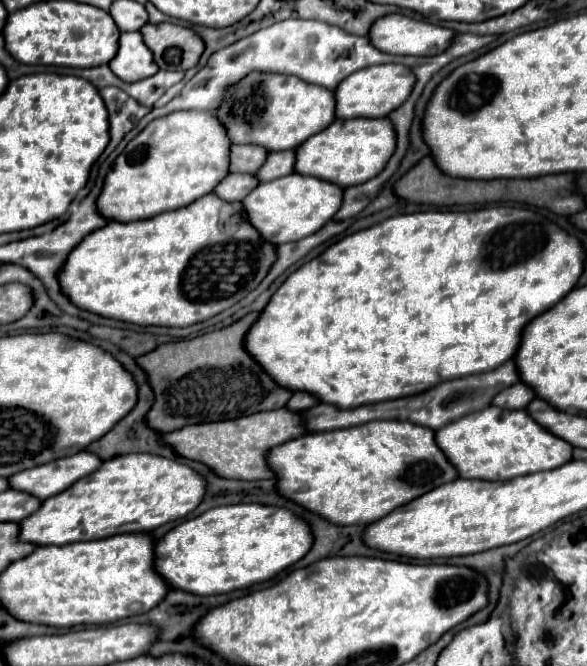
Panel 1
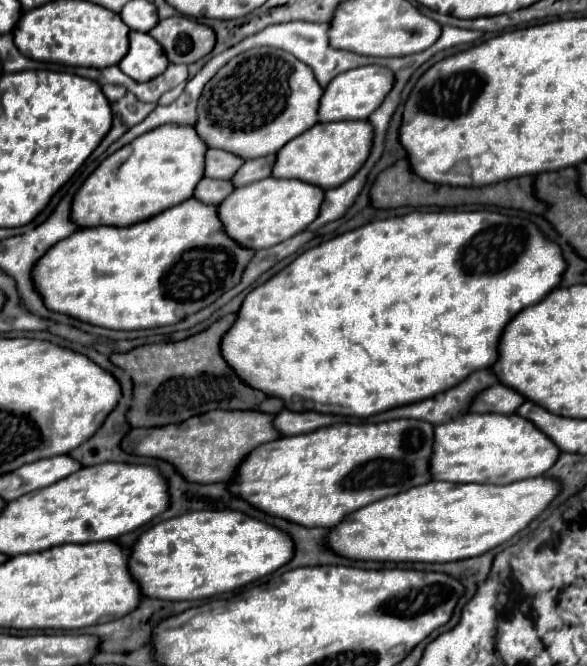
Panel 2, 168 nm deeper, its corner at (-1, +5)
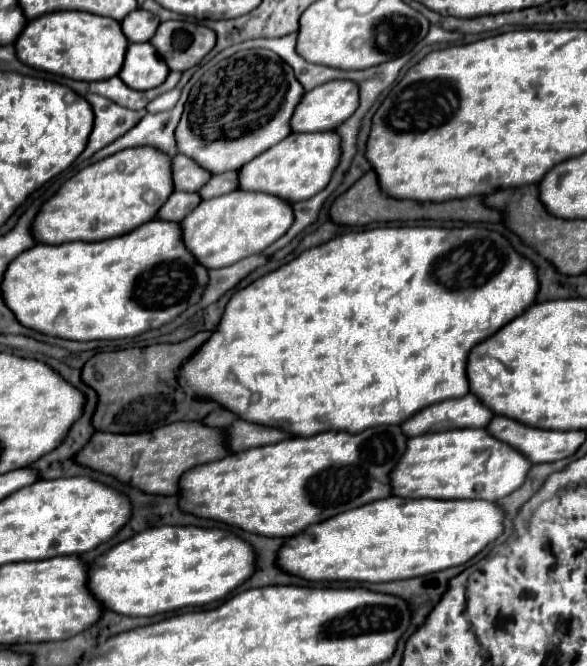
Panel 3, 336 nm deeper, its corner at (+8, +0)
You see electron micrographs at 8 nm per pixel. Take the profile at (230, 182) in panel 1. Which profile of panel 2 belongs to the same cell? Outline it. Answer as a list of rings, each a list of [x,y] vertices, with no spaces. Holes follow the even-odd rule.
[[[204,177],[196,189],[192,197],[200,197],[200,201],[204,201],[206,205],[218,205],[220,201],[224,201],[224,197],[228,197],[232,193],[232,183],[230,181],[220,181],[220,179],[208,179]]]

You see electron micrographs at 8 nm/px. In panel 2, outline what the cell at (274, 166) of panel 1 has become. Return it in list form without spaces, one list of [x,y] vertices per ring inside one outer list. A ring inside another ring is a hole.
[[[268,155],[268,157],[260,157],[260,159],[252,159],[252,161],[246,161],[230,181],[236,181],[236,187],[244,187],[244,185],[250,185],[254,181],[260,181],[260,179],[266,179],[270,177],[272,173],[272,165],[274,165],[274,159],[276,155]]]

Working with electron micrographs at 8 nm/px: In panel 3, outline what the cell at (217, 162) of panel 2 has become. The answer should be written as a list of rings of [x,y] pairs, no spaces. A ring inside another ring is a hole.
[[[177,154],[173,158],[173,184],[175,190],[201,190],[213,174],[203,170],[195,160]]]

